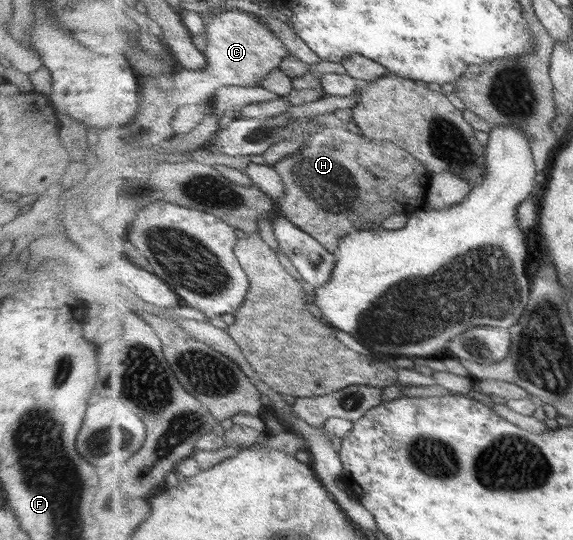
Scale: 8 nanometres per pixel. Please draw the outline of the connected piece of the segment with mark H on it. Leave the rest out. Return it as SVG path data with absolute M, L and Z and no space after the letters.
M340 126L331 127L331 129L324 128L321 132L316 133L315 135L310 135L310 138L307 138L307 142L305 142L305 147L303 147L301 151L277 163L274 168L283 176L287 185L287 194L283 196L283 203L279 203L280 212L287 216L293 223L296 223L299 228L313 235L315 239L319 240L321 244L328 250L331 250L334 254L337 254L343 239L355 230L376 230L384 225L386 219L389 219L395 214L407 214L411 216L417 210L427 208L427 195L429 194L431 184L433 183L433 177L427 174L427 166L425 166L423 160L419 160L417 156L411 154L411 152L407 150L407 148L403 148L401 144L390 141L375 141L363 134L355 135L353 131L348 131L346 128L341 129Z

